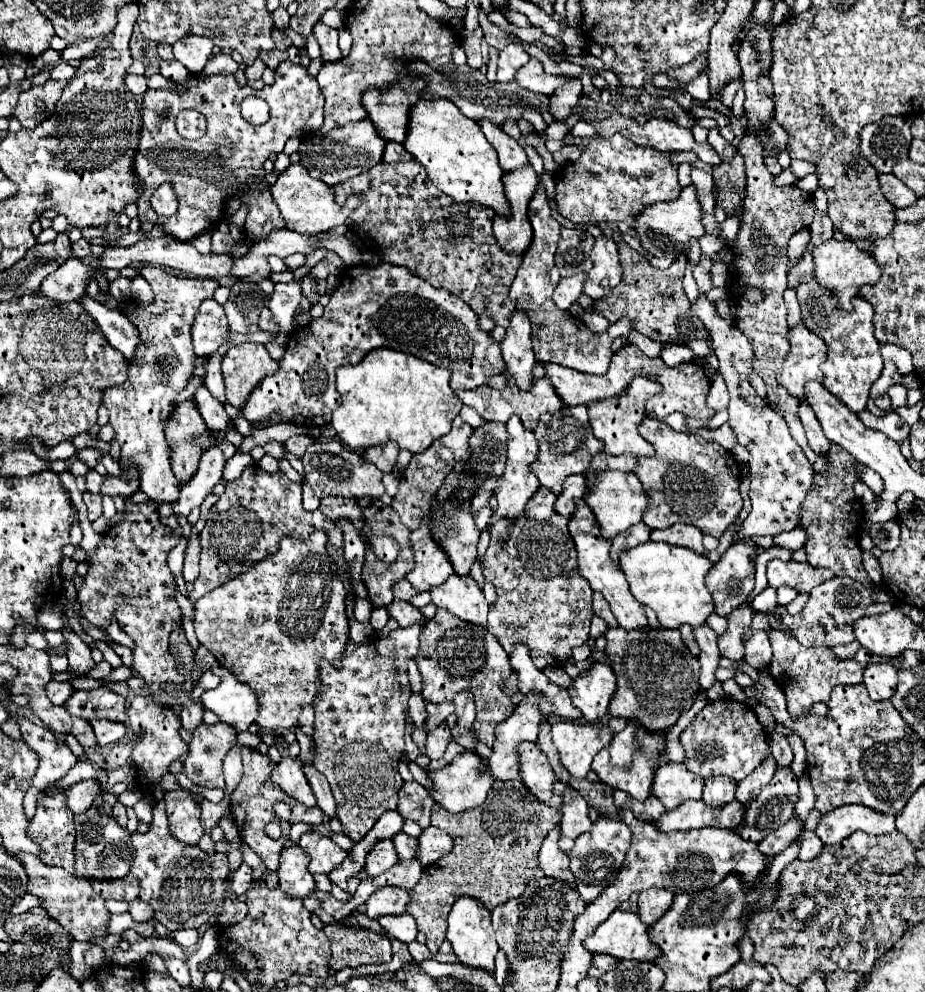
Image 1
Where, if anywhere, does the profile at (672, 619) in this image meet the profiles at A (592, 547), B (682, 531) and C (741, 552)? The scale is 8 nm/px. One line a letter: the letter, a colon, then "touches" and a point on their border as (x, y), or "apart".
A: touches (628, 585)
B: touches (677, 545)
C: touches (708, 589)

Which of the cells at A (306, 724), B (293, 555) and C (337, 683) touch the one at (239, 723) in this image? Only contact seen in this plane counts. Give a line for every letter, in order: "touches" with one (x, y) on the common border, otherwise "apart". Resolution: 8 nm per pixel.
A: apart
B: touches (244, 683)
C: apart

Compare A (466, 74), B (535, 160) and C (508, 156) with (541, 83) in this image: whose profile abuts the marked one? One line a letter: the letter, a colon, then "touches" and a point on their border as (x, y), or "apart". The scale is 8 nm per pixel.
A: touches (530, 91)
B: apart
C: apart

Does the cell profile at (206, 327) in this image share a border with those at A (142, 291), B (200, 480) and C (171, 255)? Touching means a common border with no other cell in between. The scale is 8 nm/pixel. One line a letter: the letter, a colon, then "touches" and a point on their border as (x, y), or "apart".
A: apart
B: apart
C: apart

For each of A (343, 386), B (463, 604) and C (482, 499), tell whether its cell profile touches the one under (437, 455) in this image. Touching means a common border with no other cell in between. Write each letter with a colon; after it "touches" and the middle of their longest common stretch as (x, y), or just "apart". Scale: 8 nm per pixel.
A: touches (437, 439)
B: touches (461, 575)
C: touches (470, 504)

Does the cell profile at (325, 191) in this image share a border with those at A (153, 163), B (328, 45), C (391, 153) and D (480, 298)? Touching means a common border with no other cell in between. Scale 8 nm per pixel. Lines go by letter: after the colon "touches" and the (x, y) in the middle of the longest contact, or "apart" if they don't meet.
A: touches (278, 208)
B: apart
C: apart
D: touches (344, 200)

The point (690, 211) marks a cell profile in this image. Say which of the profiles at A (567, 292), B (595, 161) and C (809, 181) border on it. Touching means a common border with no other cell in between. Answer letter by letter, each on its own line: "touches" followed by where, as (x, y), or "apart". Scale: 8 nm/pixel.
A: apart
B: touches (655, 203)
C: apart

